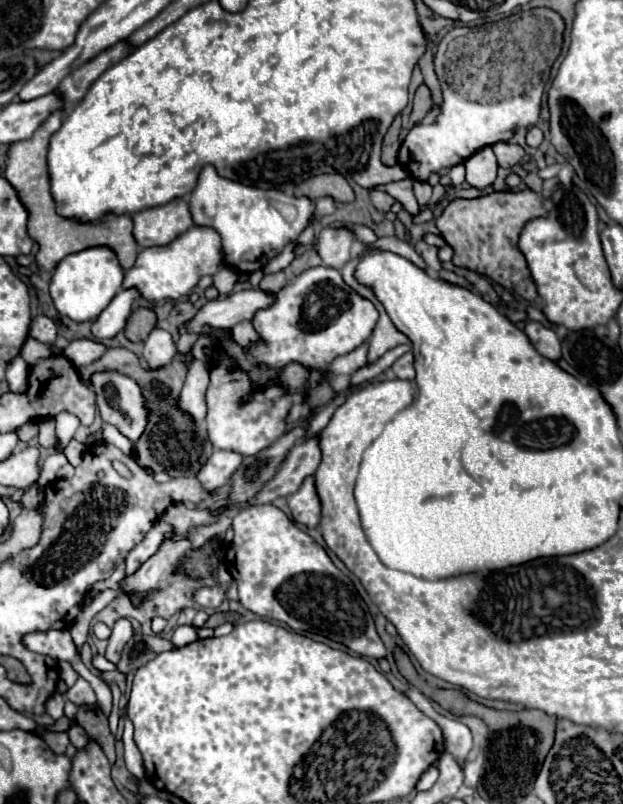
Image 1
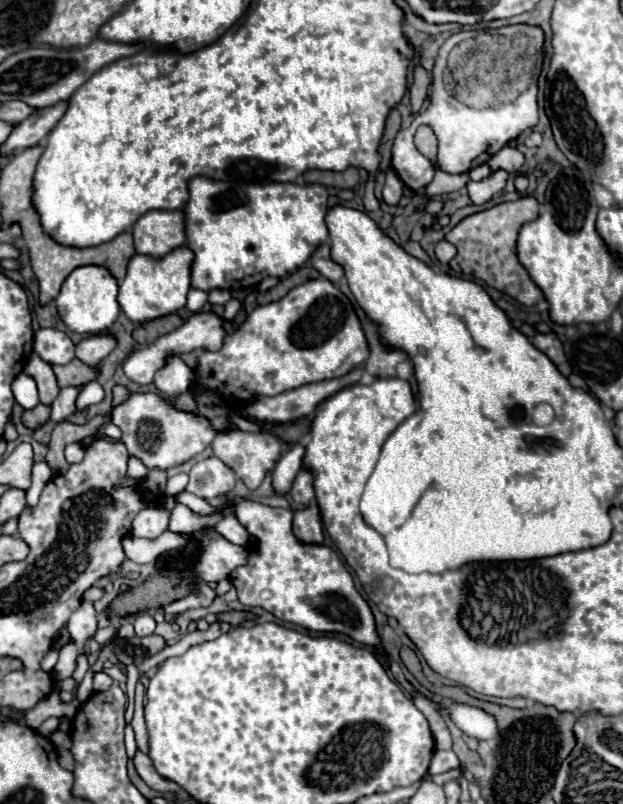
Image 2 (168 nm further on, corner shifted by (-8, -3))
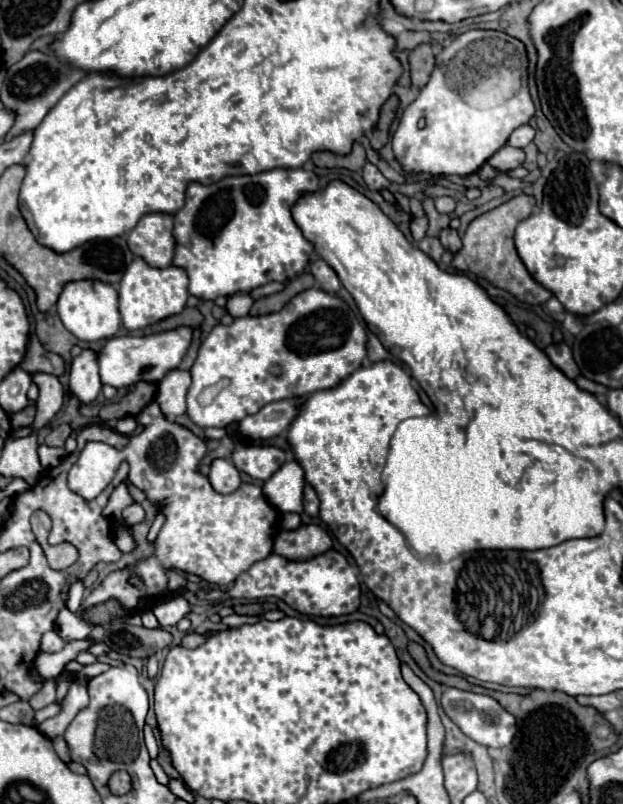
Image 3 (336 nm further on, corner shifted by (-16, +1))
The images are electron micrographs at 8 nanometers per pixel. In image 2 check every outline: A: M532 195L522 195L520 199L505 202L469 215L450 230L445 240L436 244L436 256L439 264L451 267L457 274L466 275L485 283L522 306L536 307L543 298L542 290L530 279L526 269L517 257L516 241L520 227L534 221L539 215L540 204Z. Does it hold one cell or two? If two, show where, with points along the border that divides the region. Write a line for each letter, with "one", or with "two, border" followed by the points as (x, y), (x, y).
A: two, border (444, 240), (447, 240), (456, 250), (448, 264)

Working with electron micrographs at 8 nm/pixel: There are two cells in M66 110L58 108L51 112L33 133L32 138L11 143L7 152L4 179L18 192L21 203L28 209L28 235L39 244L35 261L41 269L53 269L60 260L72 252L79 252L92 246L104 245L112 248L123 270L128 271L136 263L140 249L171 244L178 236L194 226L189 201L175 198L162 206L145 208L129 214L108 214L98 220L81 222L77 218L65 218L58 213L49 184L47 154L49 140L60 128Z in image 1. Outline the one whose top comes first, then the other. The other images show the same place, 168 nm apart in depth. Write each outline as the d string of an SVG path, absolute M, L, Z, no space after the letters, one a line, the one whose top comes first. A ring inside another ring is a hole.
M58 108L51 112L33 133L32 138L11 143L7 152L6 168L2 173L4 179L18 192L21 203L28 209L28 235L39 244L35 261L41 269L53 269L60 260L72 252L79 252L92 246L104 245L112 248L123 270L128 271L136 263L140 252L133 237L133 221L129 214L108 214L98 220L81 222L77 218L65 218L58 213L49 184L47 154L49 140L60 128L66 110Z
M175 198L162 206L132 213L133 237L140 249L171 244L194 226L189 201Z

